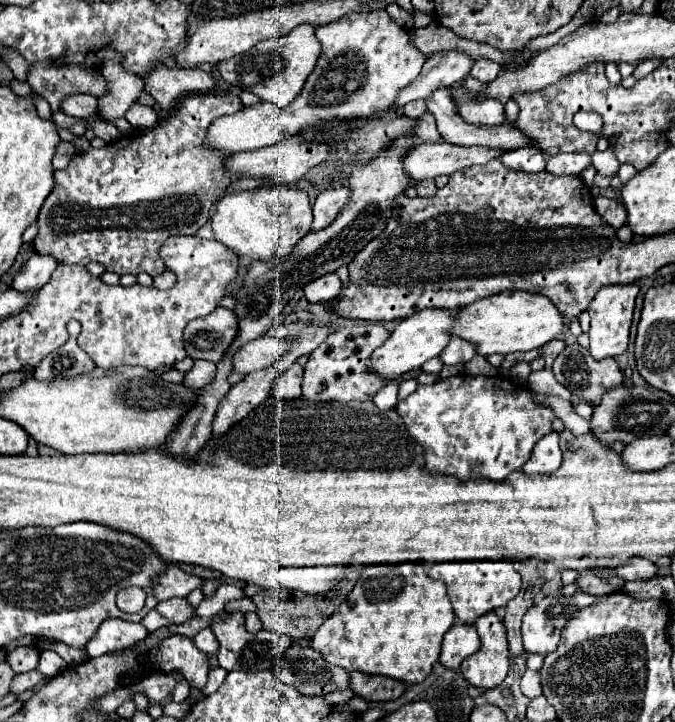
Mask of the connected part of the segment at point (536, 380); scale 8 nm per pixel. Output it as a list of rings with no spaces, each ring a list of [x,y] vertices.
[[[543,368],[539,372],[531,372],[529,376],[529,384],[527,384],[533,392],[537,394],[543,394],[543,396],[557,396],[557,398],[563,398],[563,400],[571,400],[571,392],[561,386],[555,378],[553,378],[553,372]]]

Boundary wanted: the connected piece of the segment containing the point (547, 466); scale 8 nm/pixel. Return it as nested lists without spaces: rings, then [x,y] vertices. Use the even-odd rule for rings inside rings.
[[[551,432],[537,446],[533,448],[533,458],[525,462],[523,472],[527,474],[551,474],[561,466],[561,448],[559,448],[559,434]]]

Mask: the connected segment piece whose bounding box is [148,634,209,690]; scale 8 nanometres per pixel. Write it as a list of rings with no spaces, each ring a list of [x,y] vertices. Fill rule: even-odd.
[[[179,634],[169,636],[157,648],[151,649],[148,655],[151,662],[161,671],[181,670],[191,688],[203,690],[203,686],[207,684],[207,656],[195,648],[191,638]]]

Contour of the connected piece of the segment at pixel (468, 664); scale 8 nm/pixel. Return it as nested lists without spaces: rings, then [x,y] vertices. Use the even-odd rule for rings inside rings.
[[[493,612],[493,614],[485,614],[485,618],[477,618],[475,628],[481,638],[481,648],[469,658],[465,658],[459,670],[471,686],[489,690],[499,686],[509,670],[505,626]]]

